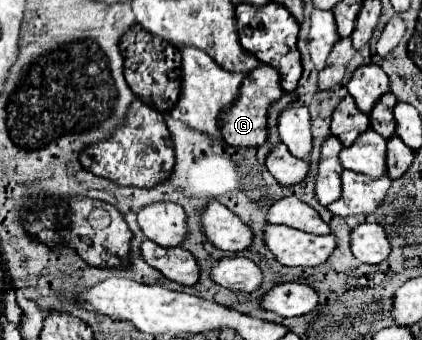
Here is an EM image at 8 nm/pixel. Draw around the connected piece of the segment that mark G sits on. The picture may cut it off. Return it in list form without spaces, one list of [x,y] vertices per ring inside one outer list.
[[[259,64],[251,70],[241,82],[239,98],[219,114],[223,140],[231,146],[261,146],[267,140],[267,108],[279,98],[279,94],[283,94],[283,88],[279,86],[279,72],[273,66]]]

